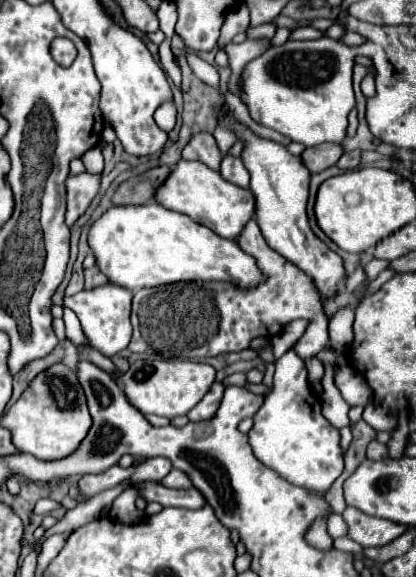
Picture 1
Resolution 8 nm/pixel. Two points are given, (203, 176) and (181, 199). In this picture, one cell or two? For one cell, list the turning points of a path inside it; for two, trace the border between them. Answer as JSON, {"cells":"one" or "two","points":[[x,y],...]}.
{"cells":"one","points":[[198,193]]}

